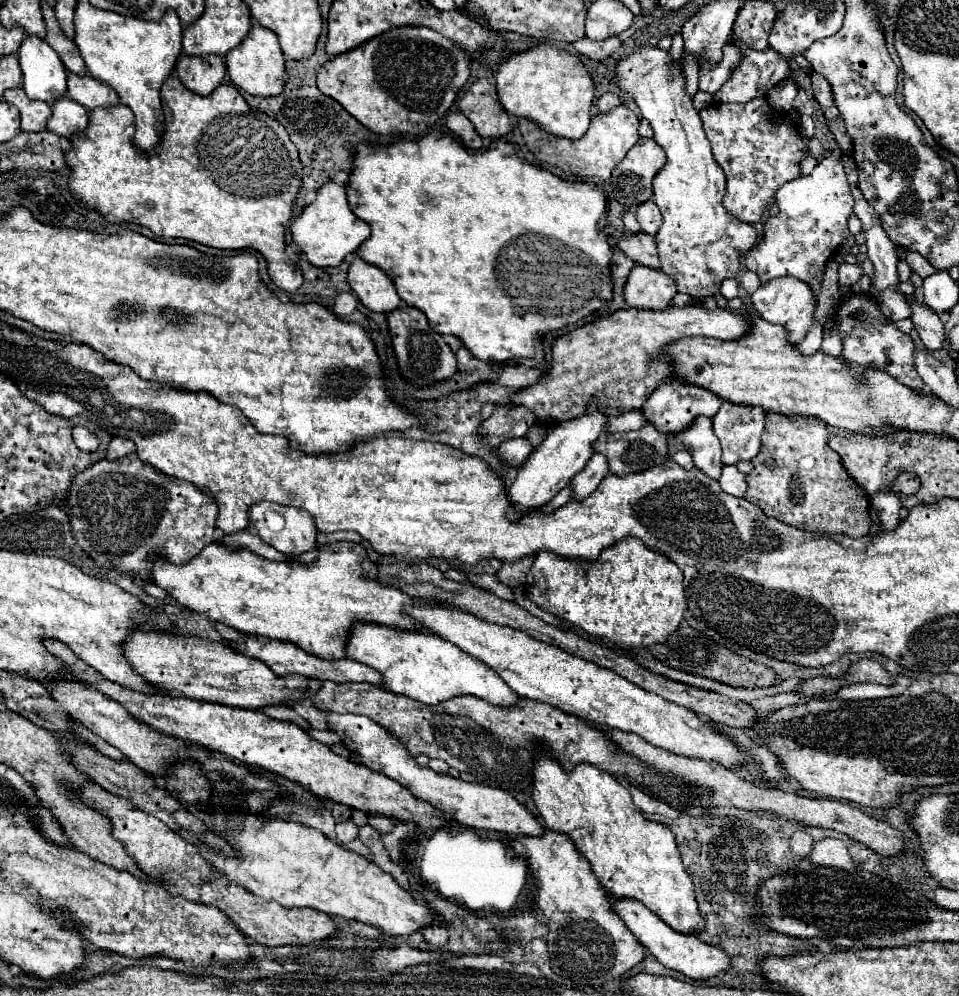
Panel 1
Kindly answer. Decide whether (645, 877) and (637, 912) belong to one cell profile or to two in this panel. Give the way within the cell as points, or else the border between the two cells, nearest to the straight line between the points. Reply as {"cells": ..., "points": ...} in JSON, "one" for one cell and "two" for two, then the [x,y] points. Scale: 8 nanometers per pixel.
{"cells":"two","points":[[607,891],[618,895],[620,898],[630,897],[639,900],[655,915],[660,916],[668,926],[671,926],[678,932],[698,934]]}

